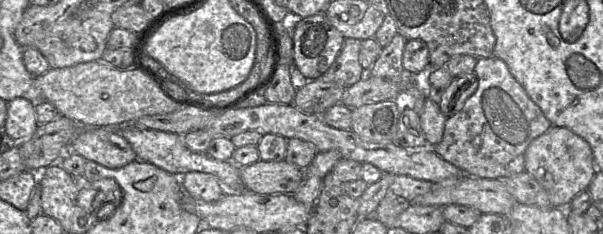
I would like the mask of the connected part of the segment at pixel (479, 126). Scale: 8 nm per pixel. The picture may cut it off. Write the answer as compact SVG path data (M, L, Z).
M494 55L478 58L474 73L478 78L477 89L456 114L447 118L443 138L433 149L440 157L458 167L466 175L499 179L521 173L525 171L527 147L535 138L548 131L552 124L500 58Z

